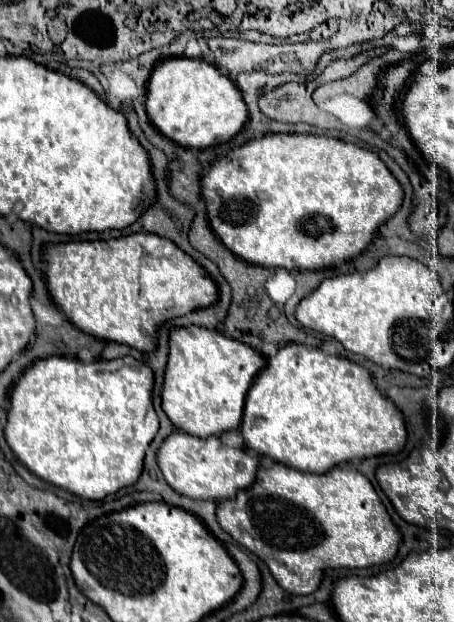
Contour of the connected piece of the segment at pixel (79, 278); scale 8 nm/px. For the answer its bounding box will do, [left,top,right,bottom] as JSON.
[46,232,218,352]

